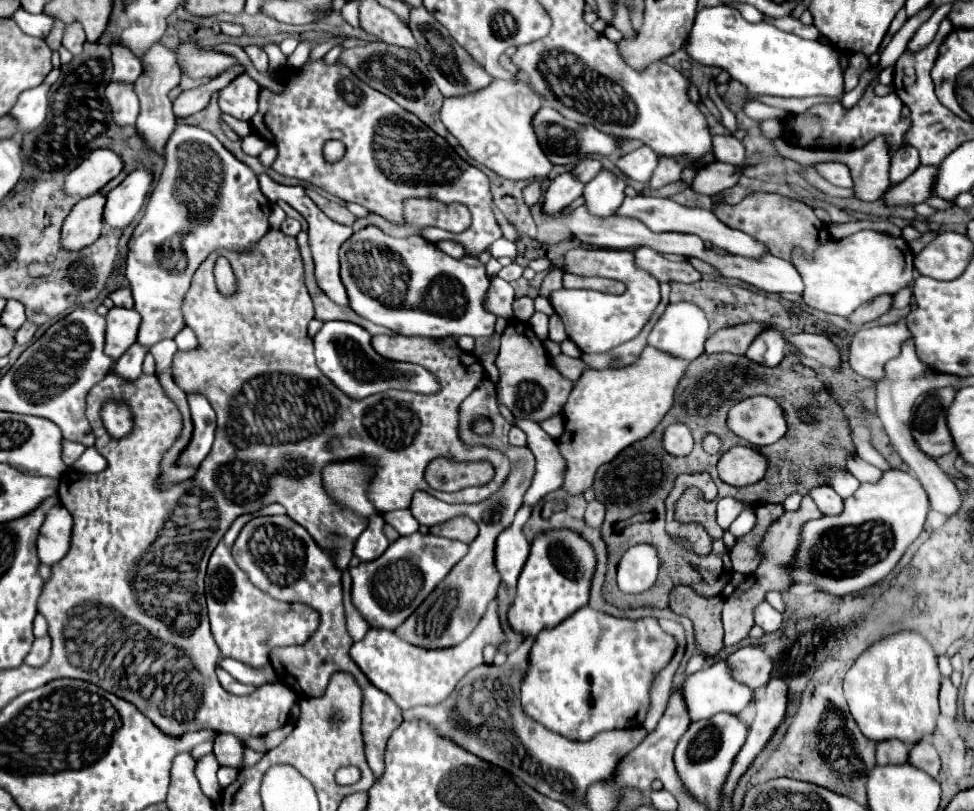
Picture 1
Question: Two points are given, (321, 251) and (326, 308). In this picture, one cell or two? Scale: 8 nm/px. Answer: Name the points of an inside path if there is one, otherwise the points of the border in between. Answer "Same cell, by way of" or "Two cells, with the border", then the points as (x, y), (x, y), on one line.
Two cells, with the border (307, 232), (308, 243), (314, 262), (315, 280), (318, 287), (332, 301), (343, 306), (349, 306)

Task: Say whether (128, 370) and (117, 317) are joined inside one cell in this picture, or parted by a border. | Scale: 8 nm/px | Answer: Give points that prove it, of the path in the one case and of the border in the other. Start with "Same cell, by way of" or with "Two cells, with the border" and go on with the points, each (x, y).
Two cells, with the border (115, 362), (118, 361), (118, 359), (120, 359), (120, 357), (126, 352), (126, 349), (128, 349), (130, 345), (133, 345), (135, 342), (137, 342)

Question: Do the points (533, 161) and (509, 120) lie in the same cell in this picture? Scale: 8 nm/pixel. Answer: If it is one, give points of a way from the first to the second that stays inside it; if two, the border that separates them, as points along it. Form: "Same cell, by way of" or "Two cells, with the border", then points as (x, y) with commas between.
Same cell, by way of (513, 144)

